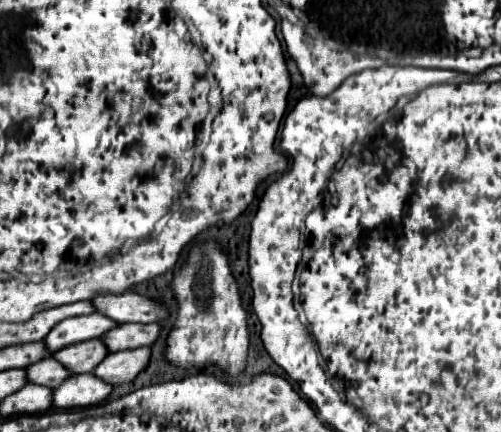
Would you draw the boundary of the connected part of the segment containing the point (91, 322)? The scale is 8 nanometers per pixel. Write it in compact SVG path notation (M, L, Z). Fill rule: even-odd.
M101 313L69 317L69 319L61 321L59 325L55 325L51 329L51 333L45 337L45 343L51 349L51 353L55 353L55 351L59 351L63 347L69 347L73 343L87 341L87 339L97 339L105 331L115 329L117 325L119 323L115 323L113 319L109 319L107 315L101 315Z

